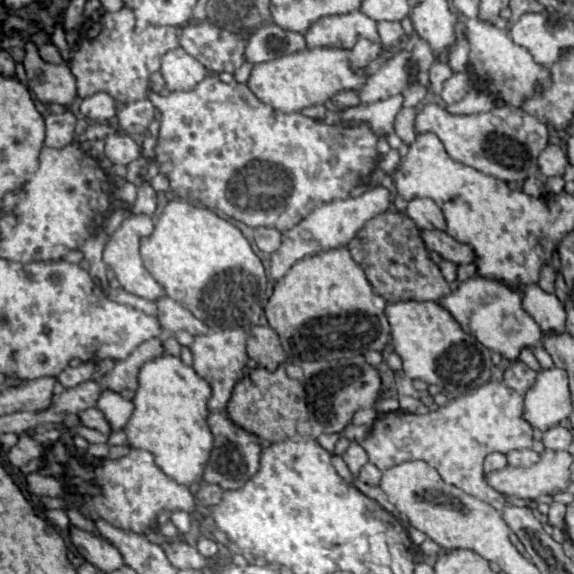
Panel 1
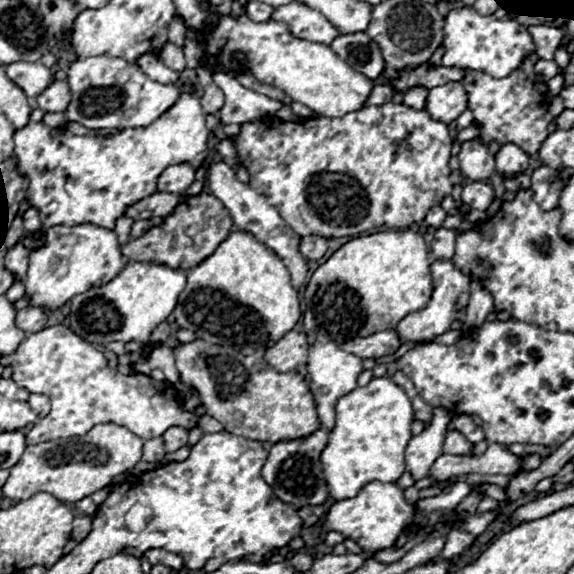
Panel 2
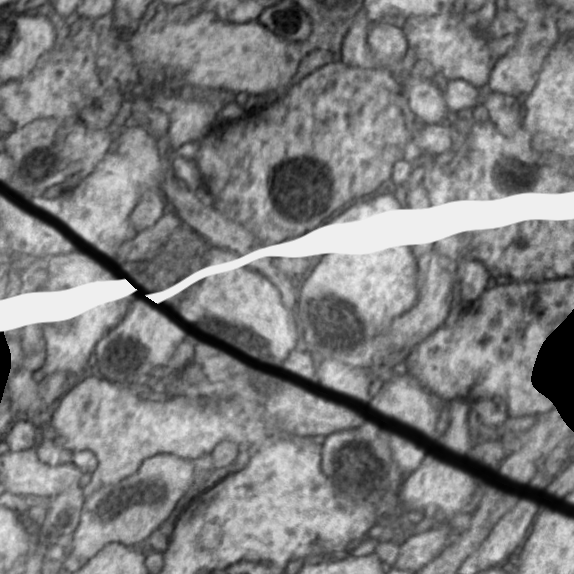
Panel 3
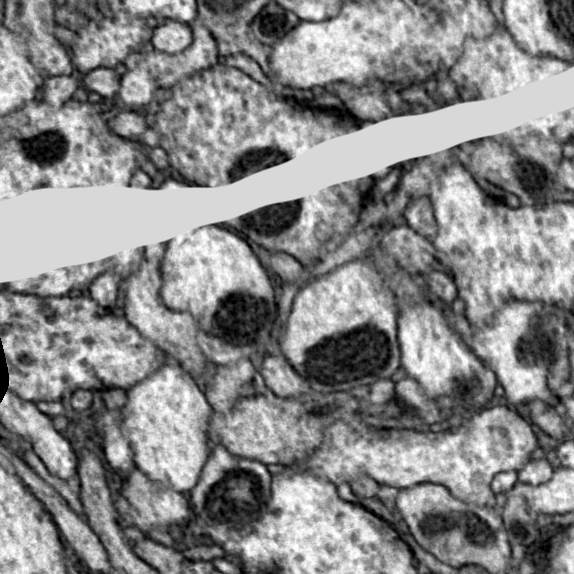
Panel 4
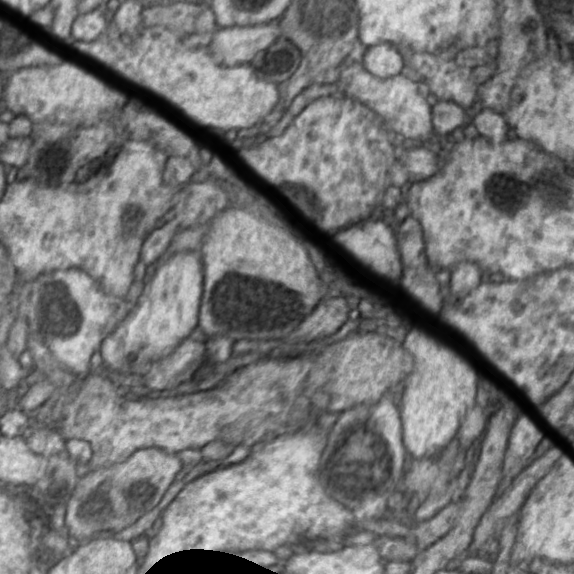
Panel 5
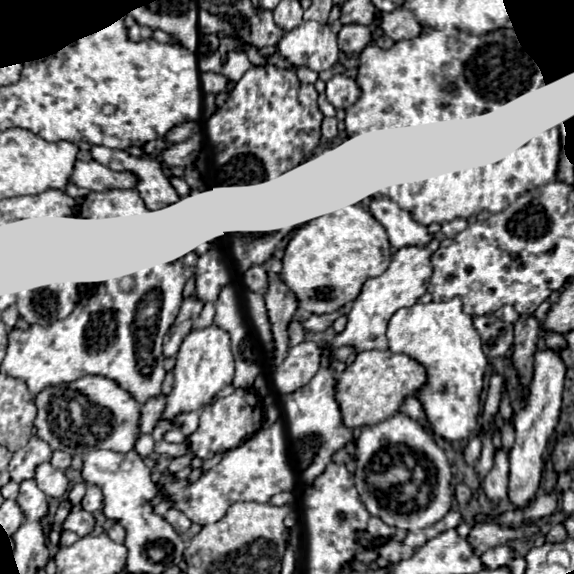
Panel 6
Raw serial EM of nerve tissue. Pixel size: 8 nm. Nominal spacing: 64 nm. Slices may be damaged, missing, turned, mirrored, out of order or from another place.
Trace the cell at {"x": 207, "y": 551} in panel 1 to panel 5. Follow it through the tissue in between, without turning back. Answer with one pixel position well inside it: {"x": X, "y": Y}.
{"x": 399, "y": 549}

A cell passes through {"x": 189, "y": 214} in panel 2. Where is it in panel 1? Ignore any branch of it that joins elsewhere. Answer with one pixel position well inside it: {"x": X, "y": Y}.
{"x": 390, "y": 248}

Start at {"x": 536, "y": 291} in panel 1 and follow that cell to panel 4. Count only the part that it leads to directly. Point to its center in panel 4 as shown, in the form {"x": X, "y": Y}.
{"x": 560, "y": 372}

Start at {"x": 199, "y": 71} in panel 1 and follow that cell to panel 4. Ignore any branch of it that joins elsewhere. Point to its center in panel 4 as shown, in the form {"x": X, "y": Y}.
{"x": 172, "y": 37}

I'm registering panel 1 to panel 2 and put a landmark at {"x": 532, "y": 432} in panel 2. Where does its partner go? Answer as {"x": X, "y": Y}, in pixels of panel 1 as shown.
{"x": 12, "y": 365}

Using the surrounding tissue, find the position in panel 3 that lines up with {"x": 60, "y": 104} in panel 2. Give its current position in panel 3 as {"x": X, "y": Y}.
{"x": 10, "y": 173}

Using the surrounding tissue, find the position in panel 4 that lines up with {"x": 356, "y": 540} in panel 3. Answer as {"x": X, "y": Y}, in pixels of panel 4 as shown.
{"x": 235, "y": 561}

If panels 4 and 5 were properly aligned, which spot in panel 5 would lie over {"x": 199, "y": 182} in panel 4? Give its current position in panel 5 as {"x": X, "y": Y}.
{"x": 354, "y": 220}

